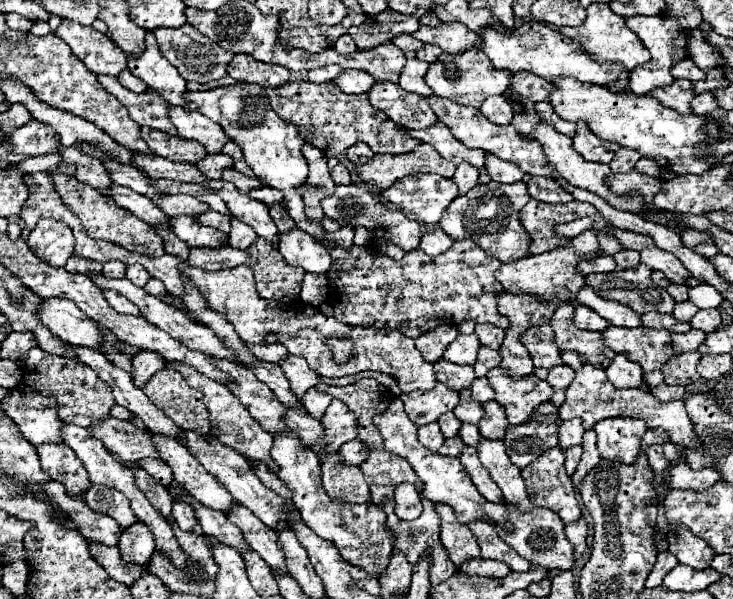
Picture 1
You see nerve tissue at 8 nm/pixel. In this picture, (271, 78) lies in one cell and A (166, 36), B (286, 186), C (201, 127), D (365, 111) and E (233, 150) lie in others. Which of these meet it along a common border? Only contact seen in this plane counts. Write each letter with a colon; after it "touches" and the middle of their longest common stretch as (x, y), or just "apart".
A: touches (228, 64)
B: touches (253, 83)
C: apart
D: touches (278, 86)
E: apart

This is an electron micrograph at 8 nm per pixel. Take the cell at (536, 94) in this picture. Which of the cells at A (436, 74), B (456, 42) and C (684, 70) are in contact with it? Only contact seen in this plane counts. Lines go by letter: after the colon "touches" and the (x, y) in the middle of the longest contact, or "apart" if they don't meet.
A: touches (509, 82)
B: apart
C: apart

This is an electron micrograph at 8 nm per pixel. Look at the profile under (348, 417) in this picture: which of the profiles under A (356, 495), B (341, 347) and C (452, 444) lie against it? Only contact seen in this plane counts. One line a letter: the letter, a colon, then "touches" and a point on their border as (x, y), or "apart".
A: touches (328, 454)
B: apart
C: apart

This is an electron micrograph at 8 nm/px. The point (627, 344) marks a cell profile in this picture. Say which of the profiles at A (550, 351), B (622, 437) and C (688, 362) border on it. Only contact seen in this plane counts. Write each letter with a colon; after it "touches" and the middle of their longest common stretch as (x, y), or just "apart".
A: apart
B: apart
C: touches (666, 362)

